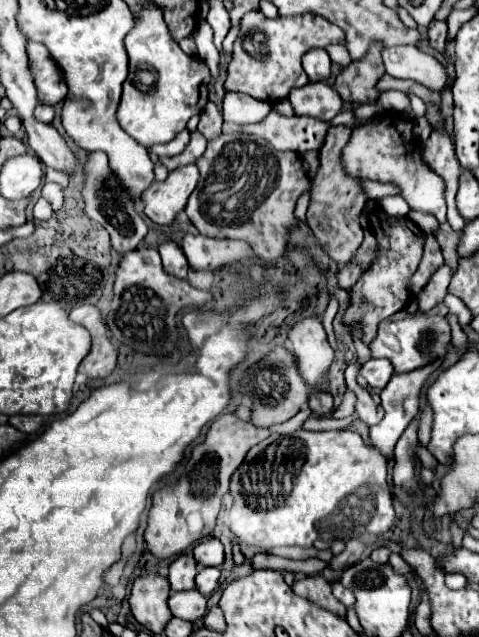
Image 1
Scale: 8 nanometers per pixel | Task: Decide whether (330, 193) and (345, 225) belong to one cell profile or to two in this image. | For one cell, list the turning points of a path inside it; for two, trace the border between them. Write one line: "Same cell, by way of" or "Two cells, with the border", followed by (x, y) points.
Same cell, by way of (334, 210)

